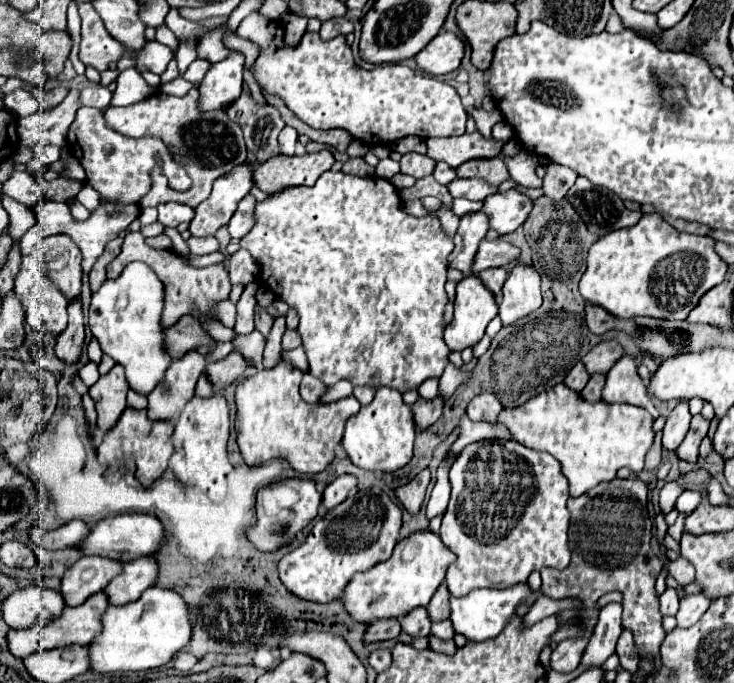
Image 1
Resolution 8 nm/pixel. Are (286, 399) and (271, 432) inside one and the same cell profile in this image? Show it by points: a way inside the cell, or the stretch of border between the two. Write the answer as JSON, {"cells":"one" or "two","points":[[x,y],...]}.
{"cells":"one","points":[[277,415]]}

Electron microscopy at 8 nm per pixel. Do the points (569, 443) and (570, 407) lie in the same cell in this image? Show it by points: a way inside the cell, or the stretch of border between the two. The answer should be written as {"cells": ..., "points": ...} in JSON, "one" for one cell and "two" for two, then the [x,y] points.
{"cells":"one","points":[[575,425]]}

